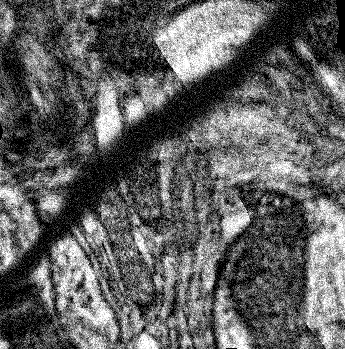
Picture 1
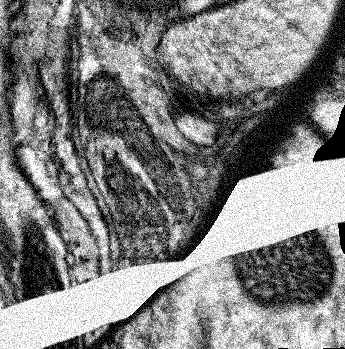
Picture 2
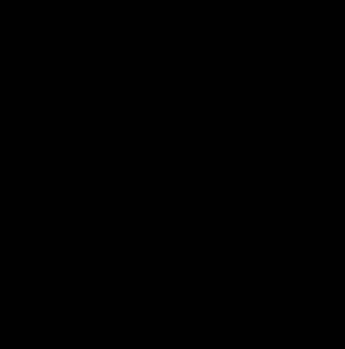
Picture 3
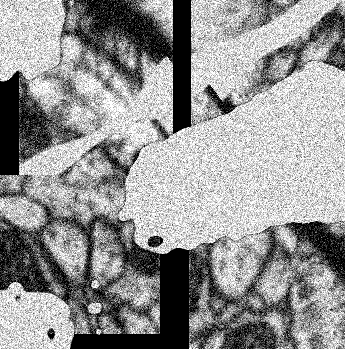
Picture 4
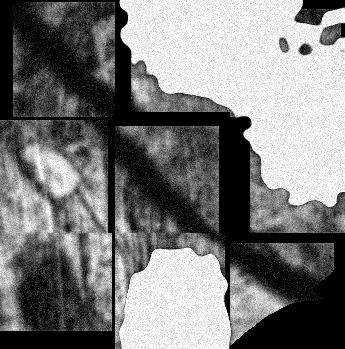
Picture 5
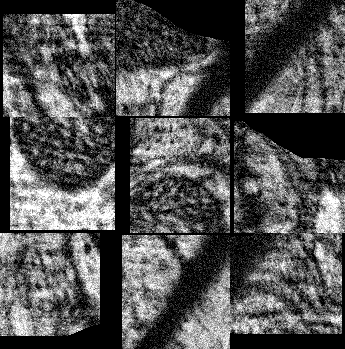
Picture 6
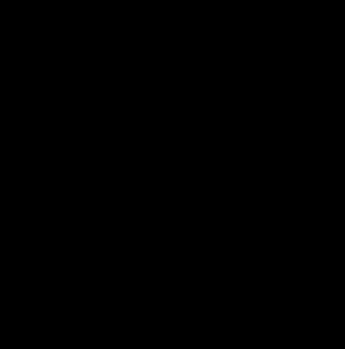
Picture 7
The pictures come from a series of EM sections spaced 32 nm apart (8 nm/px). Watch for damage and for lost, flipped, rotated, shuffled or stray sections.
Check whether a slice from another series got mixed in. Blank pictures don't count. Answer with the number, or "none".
4

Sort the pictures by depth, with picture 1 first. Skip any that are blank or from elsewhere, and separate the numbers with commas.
1, 5, 6, 2

